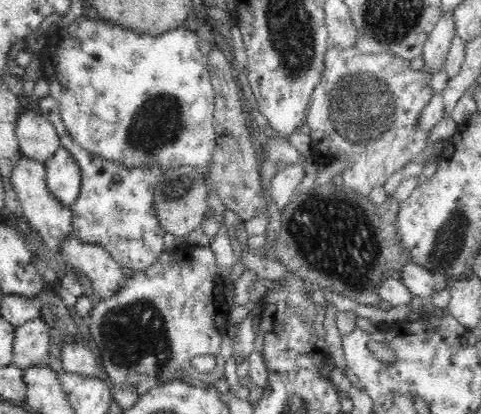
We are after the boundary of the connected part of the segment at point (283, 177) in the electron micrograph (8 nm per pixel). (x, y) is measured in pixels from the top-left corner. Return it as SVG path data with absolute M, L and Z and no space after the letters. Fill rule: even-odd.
M303 162L293 166L286 166L273 175L269 193L279 210L284 211L285 207L293 201L294 191L305 175L306 163Z

